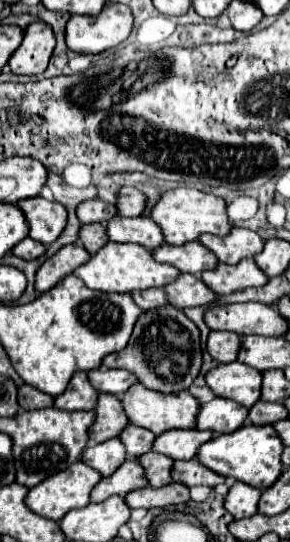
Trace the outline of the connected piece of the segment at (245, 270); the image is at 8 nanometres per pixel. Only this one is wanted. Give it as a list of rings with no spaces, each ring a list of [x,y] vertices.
[[[243,260],[243,264],[219,264],[215,272],[205,272],[203,282],[215,292],[215,294],[233,294],[237,290],[245,288],[257,288],[265,286],[269,278],[261,272],[261,268],[253,260]]]

